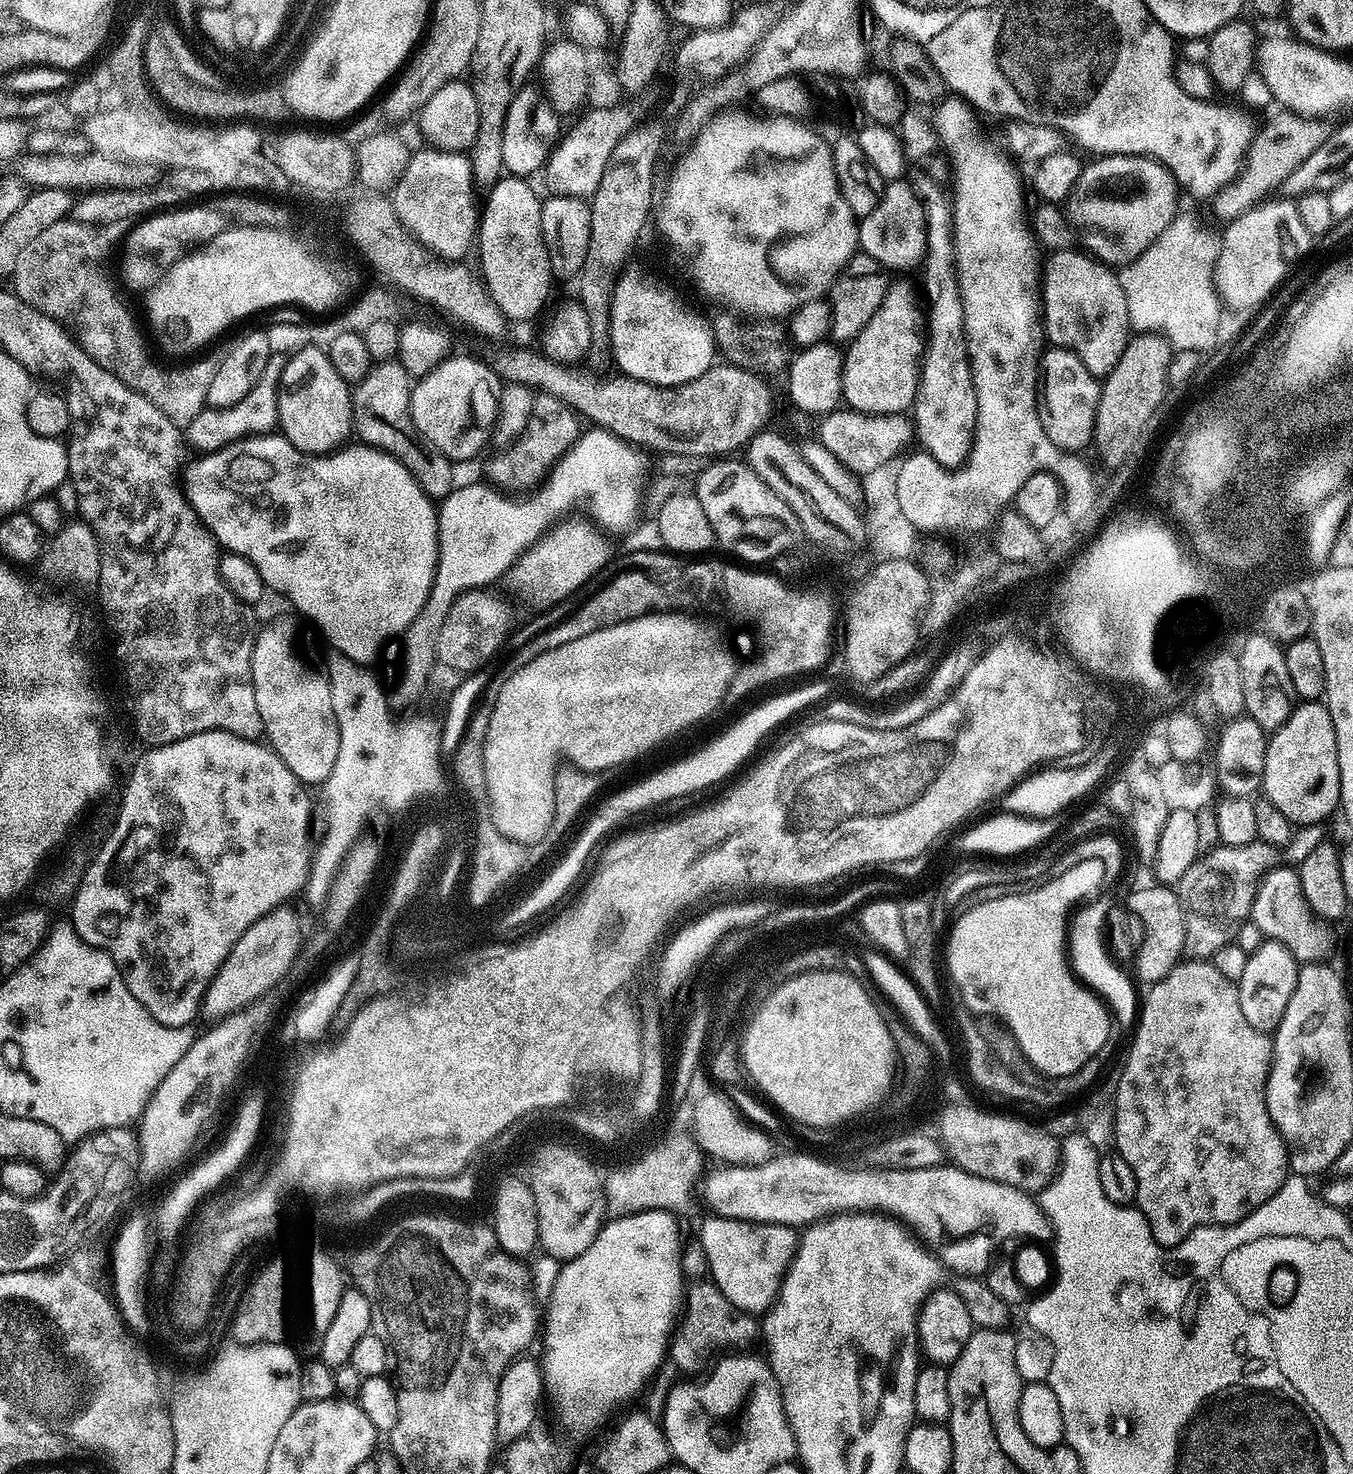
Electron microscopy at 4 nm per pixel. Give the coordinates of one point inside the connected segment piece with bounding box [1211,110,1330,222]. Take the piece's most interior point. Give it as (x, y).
(1285, 141)

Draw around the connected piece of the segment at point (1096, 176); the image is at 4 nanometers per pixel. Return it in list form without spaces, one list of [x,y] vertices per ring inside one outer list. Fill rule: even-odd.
[[[1100,156],[1093,160],[1096,160],[1093,164],[1085,163],[1081,167],[1078,182],[1066,201],[1066,216],[1078,233],[1079,243],[1084,243],[1083,247],[1095,259],[1109,266],[1123,266],[1136,260],[1158,238],[1158,234],[1170,226],[1178,214],[1178,185],[1174,177],[1150,156]]]

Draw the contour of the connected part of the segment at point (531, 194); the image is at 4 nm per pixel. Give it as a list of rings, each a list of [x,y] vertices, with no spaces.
[[[505,175],[494,187],[487,189],[488,201],[485,202],[484,206],[482,204],[482,215],[478,220],[478,252],[480,248],[480,268],[478,267],[478,272],[484,281],[484,287],[492,295],[492,301],[496,303],[498,310],[504,316],[505,321],[508,322],[512,322],[512,320],[532,320],[540,311],[543,313],[545,311],[544,303],[547,302],[548,295],[552,292],[552,284],[554,285],[554,277],[550,270],[550,258],[546,254],[546,242],[542,238],[542,210],[540,209],[542,200],[541,197],[536,197],[535,190],[528,184],[531,183],[527,179]]]

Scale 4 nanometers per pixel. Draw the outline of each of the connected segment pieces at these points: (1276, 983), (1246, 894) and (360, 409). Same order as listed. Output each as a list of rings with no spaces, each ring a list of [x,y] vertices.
[[[1265,939],[1258,950],[1248,953],[1246,970],[1238,982],[1238,1002],[1242,1006],[1242,1015],[1246,1022],[1254,1026],[1254,1030],[1275,1033],[1276,1027],[1282,1022],[1282,1014],[1286,1014],[1286,1005],[1290,1003],[1290,994],[1294,994],[1294,986],[1298,982],[1301,965],[1282,946],[1282,942]]]
[[[1259,838],[1246,846],[1216,846],[1205,851],[1182,874],[1174,891],[1182,906],[1185,957],[1208,960],[1222,946],[1235,941],[1238,930],[1251,917],[1252,903],[1264,874],[1281,867],[1280,852],[1277,845]]]
[[[393,358],[373,363],[372,369],[362,378],[362,382],[351,389],[352,394],[352,426],[355,435],[369,448],[376,448],[406,466],[421,490],[433,501],[439,502],[451,494],[454,487],[452,481],[453,461],[436,451],[431,444],[425,442],[420,431],[414,426],[410,398],[414,380],[406,374],[400,361]]]

